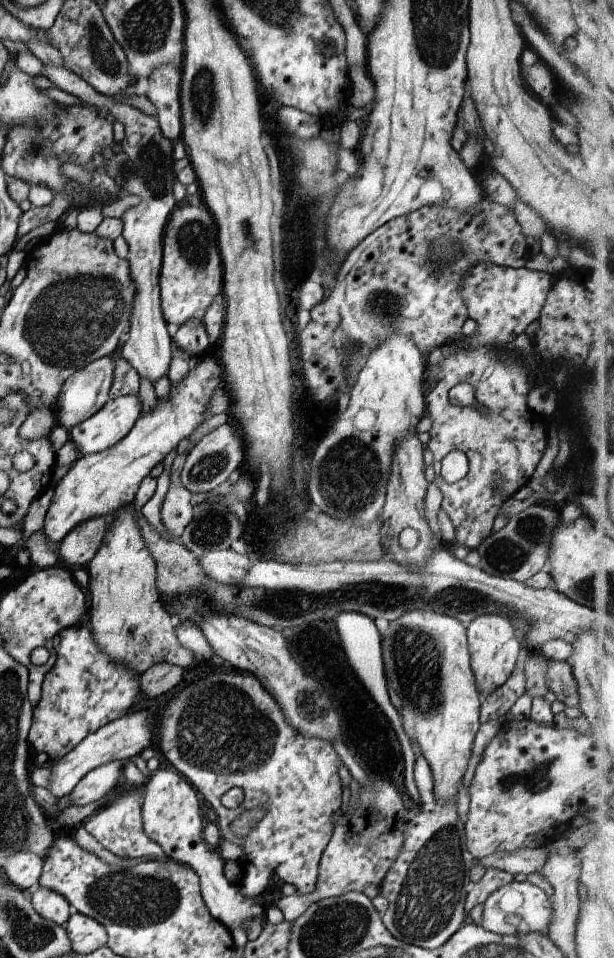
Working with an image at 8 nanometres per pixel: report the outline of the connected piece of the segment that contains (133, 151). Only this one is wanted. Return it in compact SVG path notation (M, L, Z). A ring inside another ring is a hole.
M44 65L43 75L56 87L64 90L82 103L91 104L99 109L105 109L115 117L115 121L121 122L125 128L125 137L121 142L123 151L128 155L122 170L125 181L120 188L123 194L136 194L142 201L139 205L130 207L121 216L123 220L124 240L128 243L127 261L136 287L133 305L130 315L130 338L122 347L123 357L137 370L140 378L149 379L153 385L169 371L169 364L173 357L172 337L168 333L165 321L159 287L161 275L161 258L163 253L163 238L166 223L170 213L178 202L172 195L172 185L177 181L177 175L172 165L173 157L172 141L163 134L157 118L142 113L138 108L117 101L114 97L107 97L93 89L91 84L81 79L75 72L66 67L57 65Z

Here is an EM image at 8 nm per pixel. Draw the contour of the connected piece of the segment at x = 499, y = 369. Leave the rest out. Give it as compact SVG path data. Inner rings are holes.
M493 260L476 261L469 270L467 277L461 284L461 290L467 293L465 303L469 318L478 322L478 332L472 337L463 337L458 342L450 343L442 348L444 359L440 361L438 372L442 378L436 382L436 386L426 396L426 414L431 416L429 433L430 442L427 444L433 453L433 466L435 477L433 482L441 490L443 501L441 508L448 514L456 531L456 542L469 549L477 549L480 543L492 532L492 523L501 506L511 498L520 488L527 486L528 480L534 474L538 462L542 460L546 444L548 442L547 427L544 425L544 417L528 408L526 402L530 380L521 367L520 360L516 360L514 366L506 364L504 360L498 360L498 356L504 356L502 348L510 346L516 337L525 332L530 323L539 318L546 297L550 292L554 279L551 273L530 270L526 267L515 269L496 265ZM460 382L467 382L474 387L477 407L459 407L450 405L448 391ZM451 451L463 452L469 460L469 471L466 476L455 483L446 483L441 476L442 460ZM500 475L504 480L501 484L501 496L496 496L493 488L493 480Z

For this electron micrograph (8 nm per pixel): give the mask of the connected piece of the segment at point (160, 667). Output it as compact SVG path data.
M155 663L139 676L139 690L148 698L158 698L182 682L183 668L170 663Z

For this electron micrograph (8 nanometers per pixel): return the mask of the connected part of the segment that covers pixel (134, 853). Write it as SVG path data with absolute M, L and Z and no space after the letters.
M133 786L129 791L123 791L114 796L112 802L108 802L102 812L95 812L88 816L83 822L83 827L104 846L123 858L156 858L156 860L166 858L161 845L153 841L143 827L141 815L142 791Z

